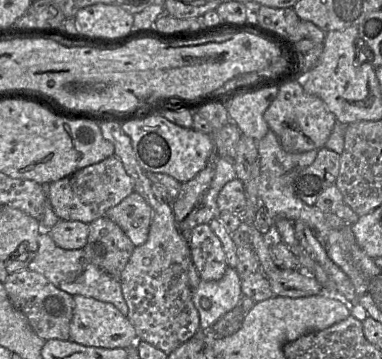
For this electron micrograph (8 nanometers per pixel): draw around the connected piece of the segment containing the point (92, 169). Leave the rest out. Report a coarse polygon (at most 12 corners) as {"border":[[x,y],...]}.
{"border":[[112,155],[51,183],[60,220],[89,224],[133,191]]}

